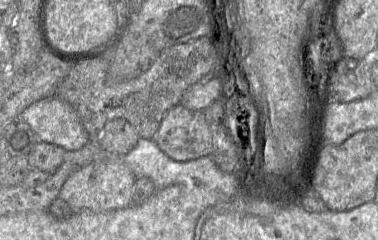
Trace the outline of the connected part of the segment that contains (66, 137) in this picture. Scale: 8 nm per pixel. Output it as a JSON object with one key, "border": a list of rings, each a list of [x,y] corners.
{"border":[[[56,95],[32,103],[20,117],[30,126],[38,141],[76,151],[90,142],[76,110]]]}

